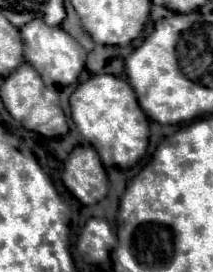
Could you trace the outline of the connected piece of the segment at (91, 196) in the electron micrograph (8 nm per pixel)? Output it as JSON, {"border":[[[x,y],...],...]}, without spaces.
{"border":[[[75,147],[65,161],[65,187],[83,203],[99,203],[107,195],[107,173],[93,147]]]}

